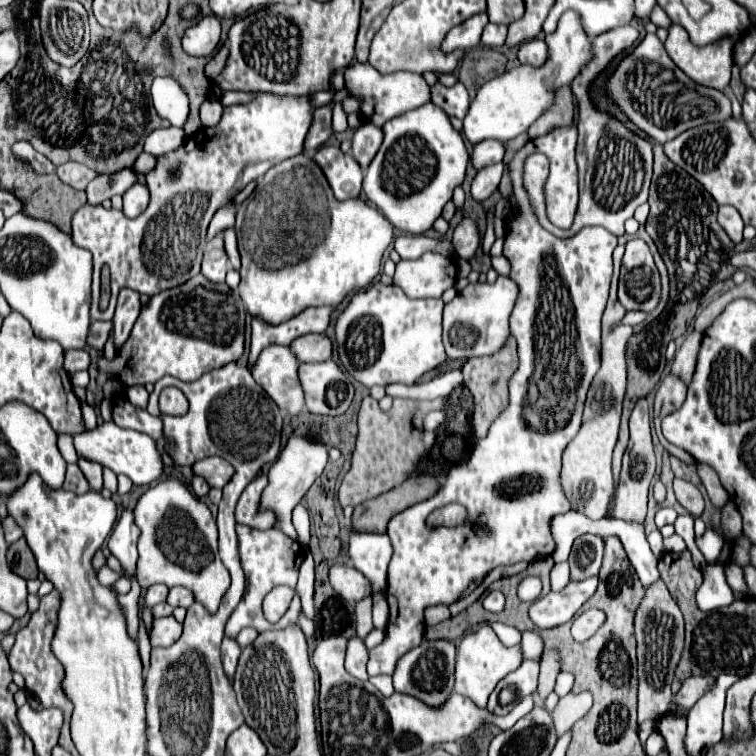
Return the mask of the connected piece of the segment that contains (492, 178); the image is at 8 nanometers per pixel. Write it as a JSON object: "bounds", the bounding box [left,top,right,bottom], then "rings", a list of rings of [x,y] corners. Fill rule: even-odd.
{"bounds":[471,162,505,200],"rings":[[[499,162],[495,166],[489,166],[485,172],[477,172],[477,176],[471,182],[471,196],[475,200],[485,200],[487,194],[497,190],[501,176],[503,176],[503,168],[505,168],[505,164]]]}

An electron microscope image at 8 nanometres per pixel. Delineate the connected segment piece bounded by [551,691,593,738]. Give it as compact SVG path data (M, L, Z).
M588 691L579 694L567 694L565 698L561 698L559 704L555 706L555 710L551 712L555 730L557 730L557 738L563 736L575 720L585 716L585 712L591 708L592 703L592 694Z

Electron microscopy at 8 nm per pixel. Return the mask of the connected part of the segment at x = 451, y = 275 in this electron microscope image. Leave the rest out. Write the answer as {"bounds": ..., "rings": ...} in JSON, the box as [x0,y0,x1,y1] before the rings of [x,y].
{"bounds":[393,252,457,298],"rings":[[[427,252],[417,260],[401,260],[393,282],[411,298],[441,298],[455,284],[455,276],[457,266],[451,258]]]}

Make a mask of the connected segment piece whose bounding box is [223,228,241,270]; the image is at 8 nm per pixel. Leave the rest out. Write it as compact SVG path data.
M229 228L229 230L225 230L225 250L227 250L227 256L229 256L229 260L231 260L231 266L235 268L235 270L239 270L241 268L241 260L239 260L239 252L237 252L237 238L235 238L235 232L233 232L233 228Z

